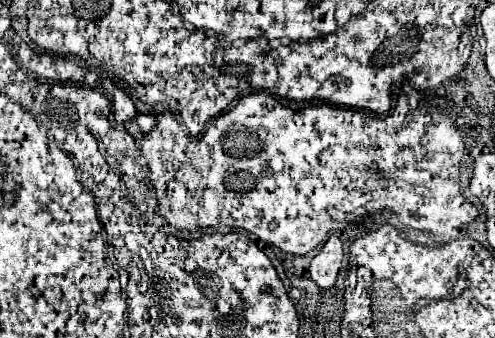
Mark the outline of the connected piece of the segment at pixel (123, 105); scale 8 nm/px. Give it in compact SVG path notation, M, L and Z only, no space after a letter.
M111 85L111 91L109 93L111 93L109 97L113 101L113 109L115 109L115 121L117 123L125 123L129 119L135 119L137 111L135 111L135 105L129 99L129 95L125 95L121 91L121 87L117 87L117 85Z

